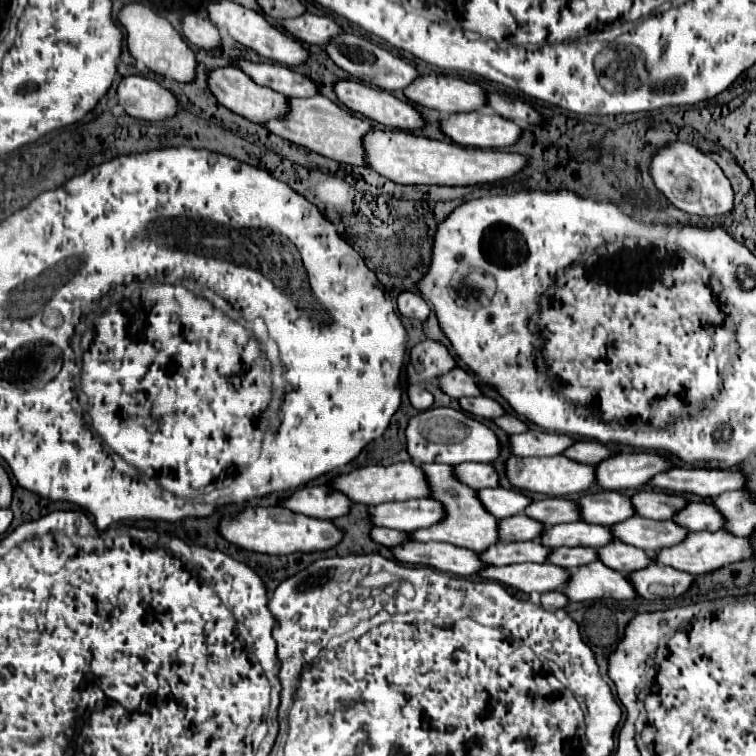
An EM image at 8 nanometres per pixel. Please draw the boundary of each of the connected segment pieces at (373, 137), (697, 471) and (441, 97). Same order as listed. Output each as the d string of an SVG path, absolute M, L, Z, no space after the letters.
M377 126L369 132L369 136L365 136L365 152L369 168L377 170L381 176L397 184L441 184L441 186L493 184L503 178L513 178L515 174L523 172L529 166L529 160L523 154L463 148L453 142L431 140L401 130L383 130Z
M673 468L665 474L657 474L649 484L675 494L689 492L715 498L727 490L741 490L747 484L747 474L731 468Z
M441 74L417 78L417 82L407 86L403 94L415 104L439 110L443 116L475 112L487 106L485 90L479 84Z

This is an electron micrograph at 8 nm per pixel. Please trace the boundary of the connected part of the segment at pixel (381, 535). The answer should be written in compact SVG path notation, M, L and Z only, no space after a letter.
M375 528L371 530L371 538L375 538L375 542L383 544L383 546L399 546L403 542L409 542L409 534L403 530L391 530L391 528Z

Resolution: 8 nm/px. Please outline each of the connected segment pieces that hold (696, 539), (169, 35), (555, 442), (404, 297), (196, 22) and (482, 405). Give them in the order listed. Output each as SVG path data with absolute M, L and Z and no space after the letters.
M719 530L719 532L689 532L689 538L685 538L685 542L681 542L673 548L659 550L655 554L655 562L665 564L665 566L673 566L677 570L699 576L699 574L715 572L715 570L723 568L725 564L735 564L735 562L741 562L741 560L749 560L753 556L755 556L755 548L751 546L747 536L735 536L735 534L729 534L725 530Z
M129 4L119 12L119 22L123 30L127 30L127 46L129 52L135 60L143 62L149 70L173 78L177 82L193 82L195 80L195 70L197 70L197 58L193 50L187 46L183 36L169 24L167 18L161 18L147 6L137 6Z
M529 430L525 434L511 436L511 450L515 456L555 456L563 454L575 440L567 434L545 432L545 430Z
M403 292L403 294L399 294L399 298L397 298L397 306L399 306L399 312L403 314L403 316L409 316L409 318L417 318L417 320L427 320L429 318L429 304L421 298L421 296L417 296L417 294L413 294L413 292Z
M189 14L189 18L185 18L183 34L185 34L185 38L191 44L195 44L199 48L207 48L207 50L221 48L221 34L219 34L219 30L211 22L205 22L199 16Z
M485 396L483 398L461 398L459 404L465 412L469 412L473 416L479 416L479 418L493 420L493 418L499 418L499 416L505 414L503 406L497 400L485 398Z

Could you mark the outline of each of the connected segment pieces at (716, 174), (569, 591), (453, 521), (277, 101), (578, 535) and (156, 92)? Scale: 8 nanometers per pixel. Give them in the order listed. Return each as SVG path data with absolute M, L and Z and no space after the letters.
M671 142L661 148L649 166L649 172L655 180L655 186L669 198L669 202L695 216L721 216L733 210L733 188L723 170L703 152L693 148L687 142Z
M591 562L589 566L579 566L563 590L571 602L583 600L633 600L639 598L637 590L629 578L603 562Z
M437 462L425 464L425 474L429 474L429 484L433 486L433 498L445 502L445 508L449 510L449 518L445 518L445 522L439 522L437 526L431 526L429 530L411 532L413 540L449 542L449 544L471 548L477 552L485 552L489 546L499 542L499 520L489 510L485 510L485 506L481 504L481 500L477 496L477 490L473 490L471 486L465 486L453 474L453 466L443 466Z
M217 68L209 74L209 88L211 92L217 96L217 100L229 108L231 112L235 114L241 114L245 116L247 120L251 122L257 122L257 124L265 124L269 120L279 120L279 118L285 118L289 112L291 112L291 104L289 104L289 98L281 92L275 92L271 88L265 88L265 86L259 86L257 82L253 82L243 70L239 68Z
M571 522L571 524L557 524L549 526L543 544L545 546L593 546L593 548L603 548L609 542L613 542L615 536L609 526L597 526L589 522Z
M143 76L123 78L117 88L117 94L119 94L119 104L125 108L125 112L139 120L149 120L149 122L167 120L181 110L171 90Z

